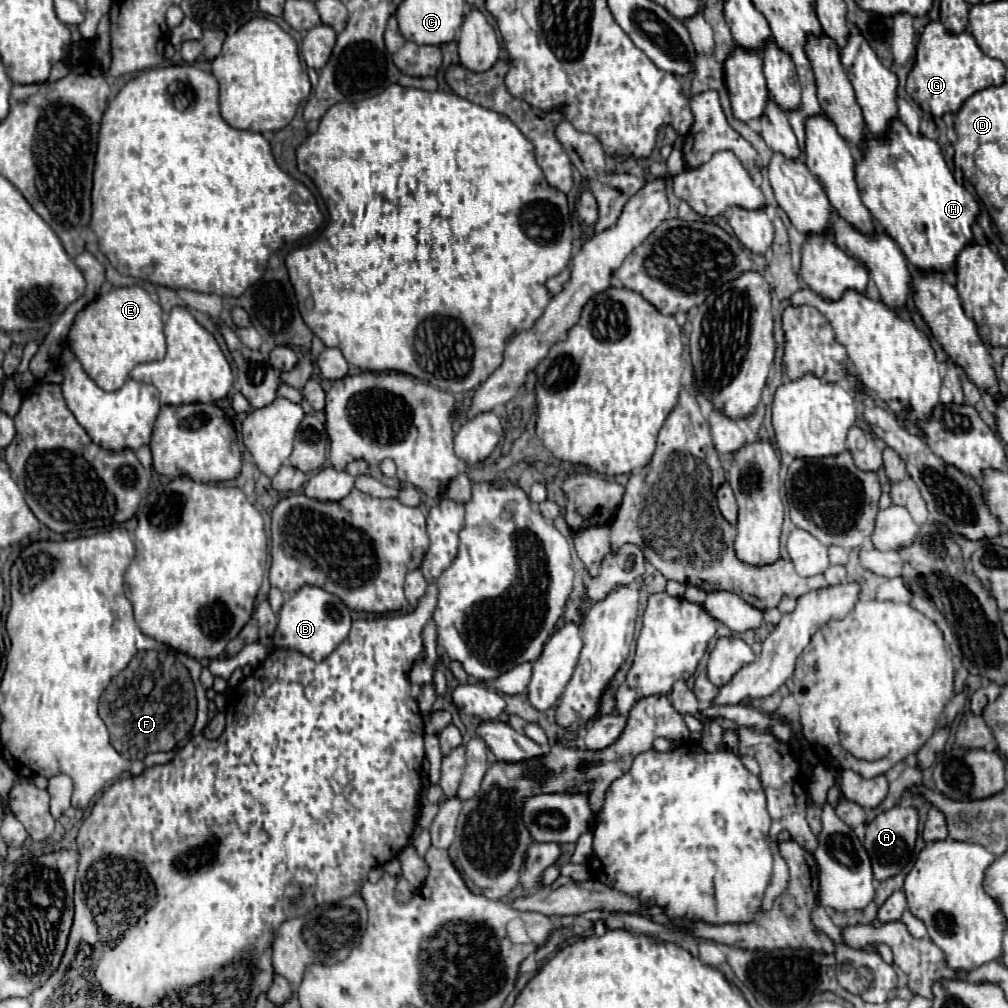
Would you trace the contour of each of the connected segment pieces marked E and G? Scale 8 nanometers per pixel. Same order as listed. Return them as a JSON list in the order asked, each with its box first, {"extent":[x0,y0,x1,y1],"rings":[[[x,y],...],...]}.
[{"extent":[68,286,166,392],"rings":[[[140,286],[130,288],[112,288],[108,294],[98,296],[90,304],[86,304],[74,318],[74,324],[68,332],[68,346],[74,356],[80,360],[86,374],[106,392],[122,388],[122,384],[130,378],[130,372],[136,364],[162,360],[166,354],[164,340],[164,324],[162,324],[162,308],[160,304]]]},{"extent":[906,22,1006,118],"rings":[[[930,22],[918,40],[916,62],[908,74],[906,92],[922,110],[940,118],[946,112],[958,112],[972,94],[990,86],[1000,86],[1004,74],[1006,66],[1000,60],[986,56],[970,32],[950,34],[940,22]]]}]

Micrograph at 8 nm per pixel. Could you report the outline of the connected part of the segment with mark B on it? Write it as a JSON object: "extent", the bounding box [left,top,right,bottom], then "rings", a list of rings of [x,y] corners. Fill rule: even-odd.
{"extent":[272,586,350,662],"rings":[[[302,586],[280,610],[280,622],[272,644],[276,648],[290,648],[306,654],[308,658],[320,662],[348,636],[350,632],[350,610],[348,606],[334,594],[318,588],[318,586]]]}

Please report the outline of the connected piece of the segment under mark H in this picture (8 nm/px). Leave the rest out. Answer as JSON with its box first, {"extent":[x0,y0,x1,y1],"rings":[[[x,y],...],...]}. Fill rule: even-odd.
{"extent":[854,118,978,270],"rings":[[[894,118],[882,136],[862,140],[862,154],[854,164],[854,174],[864,206],[896,240],[912,266],[920,270],[954,270],[956,256],[974,240],[972,224],[978,216],[978,202],[964,186],[956,184],[934,140],[912,136]],[[902,164],[908,166],[902,170]]]}

